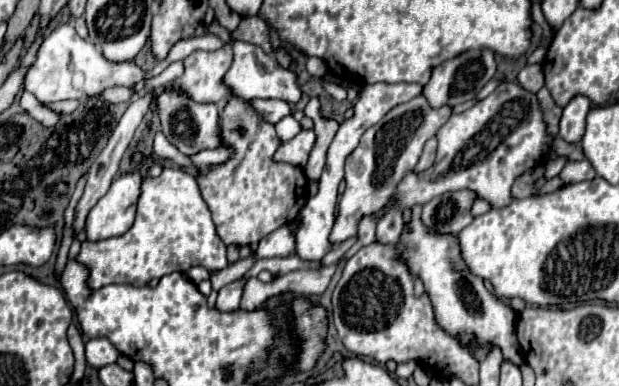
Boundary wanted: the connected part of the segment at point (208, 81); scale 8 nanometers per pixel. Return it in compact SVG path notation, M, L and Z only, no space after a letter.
M224 44L216 52L192 52L184 60L184 74L180 76L178 86L196 102L220 102L230 94L230 88L224 84L224 74L230 66L230 44Z

